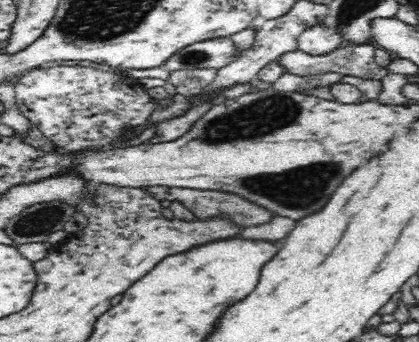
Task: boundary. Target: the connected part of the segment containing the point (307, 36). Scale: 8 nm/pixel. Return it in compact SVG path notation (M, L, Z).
M324 23L311 25L298 37L298 50L309 55L325 55L346 45L343 36L336 29L329 29Z

